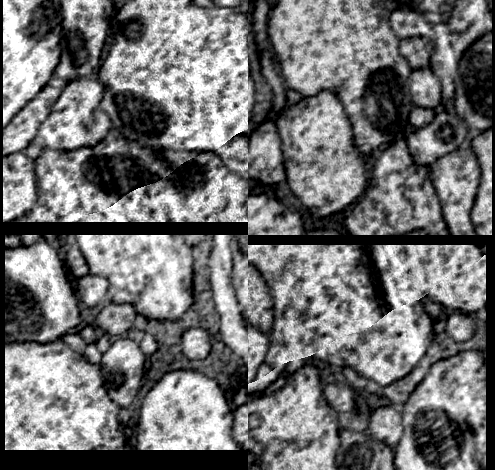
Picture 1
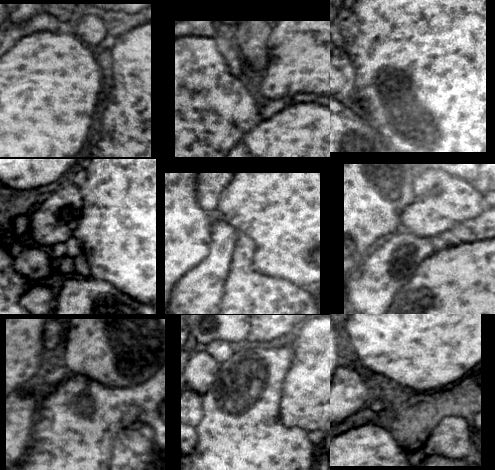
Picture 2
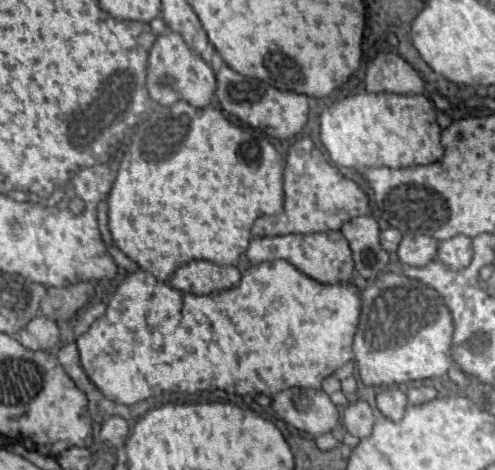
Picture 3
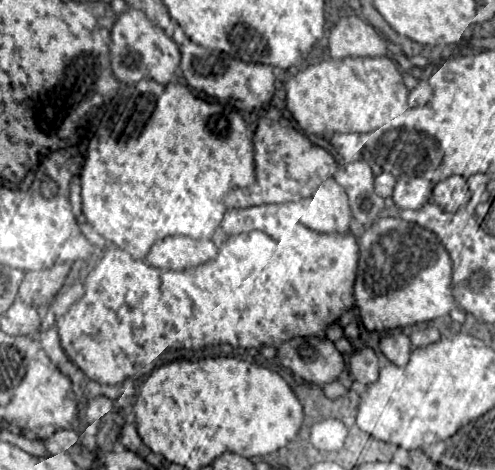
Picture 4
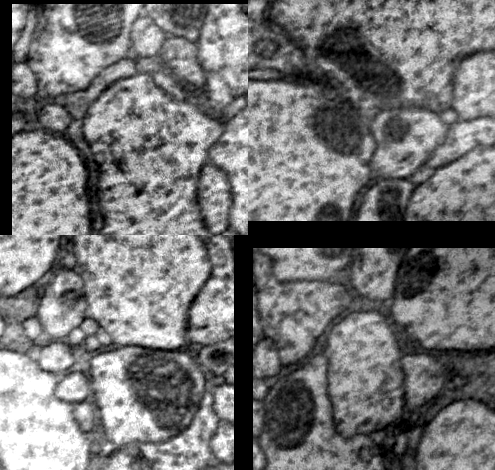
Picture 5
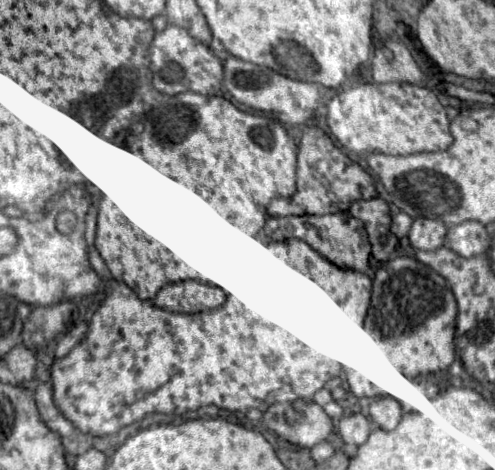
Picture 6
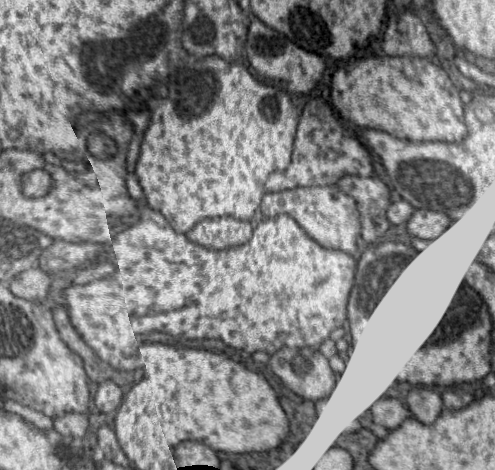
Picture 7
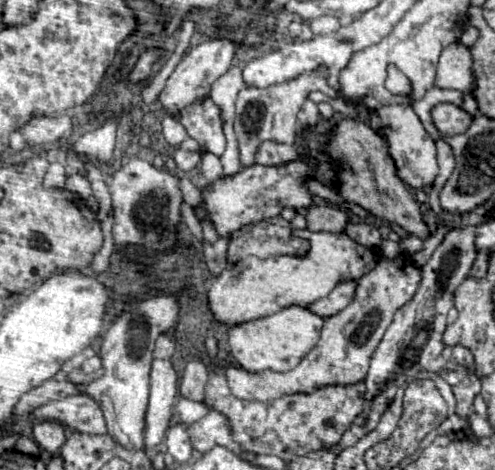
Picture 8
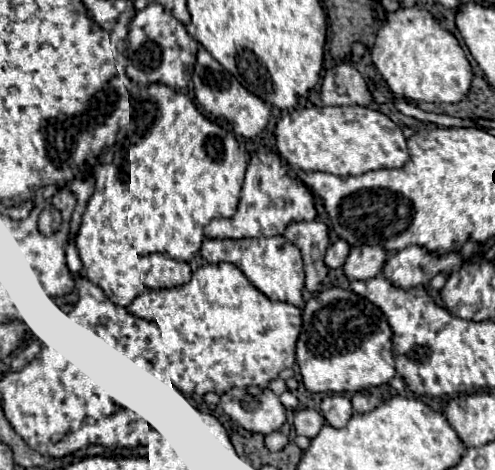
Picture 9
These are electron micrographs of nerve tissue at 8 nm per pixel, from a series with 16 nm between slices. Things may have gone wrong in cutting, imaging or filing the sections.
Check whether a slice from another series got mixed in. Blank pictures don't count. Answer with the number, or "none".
8

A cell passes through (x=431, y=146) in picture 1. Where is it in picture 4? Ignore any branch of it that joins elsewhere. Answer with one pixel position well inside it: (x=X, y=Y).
(x=357, y=178)

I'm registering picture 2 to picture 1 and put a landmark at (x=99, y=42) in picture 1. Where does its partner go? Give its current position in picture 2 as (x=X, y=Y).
(x=380, y=254)

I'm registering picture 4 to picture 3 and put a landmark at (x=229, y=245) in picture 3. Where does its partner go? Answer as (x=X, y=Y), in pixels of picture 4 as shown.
(x=203, y=219)

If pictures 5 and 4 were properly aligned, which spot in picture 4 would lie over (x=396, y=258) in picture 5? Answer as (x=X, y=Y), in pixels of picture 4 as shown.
(x=232, y=64)

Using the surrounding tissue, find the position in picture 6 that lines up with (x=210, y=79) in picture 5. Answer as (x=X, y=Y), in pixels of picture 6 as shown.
(x=71, y=294)

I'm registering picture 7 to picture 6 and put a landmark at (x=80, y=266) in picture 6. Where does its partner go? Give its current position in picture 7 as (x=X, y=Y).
(x=115, y=191)

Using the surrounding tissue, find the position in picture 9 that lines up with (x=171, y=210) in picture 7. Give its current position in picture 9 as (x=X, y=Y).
(x=110, y=284)

